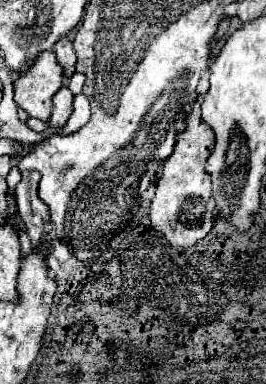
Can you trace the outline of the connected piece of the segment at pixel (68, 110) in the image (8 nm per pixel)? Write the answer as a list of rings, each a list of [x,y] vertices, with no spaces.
[[[62,86],[62,88],[58,90],[58,94],[54,96],[54,114],[52,114],[48,126],[66,124],[66,120],[68,120],[70,114],[72,114],[72,102],[74,102],[74,94],[72,94],[66,86]]]

